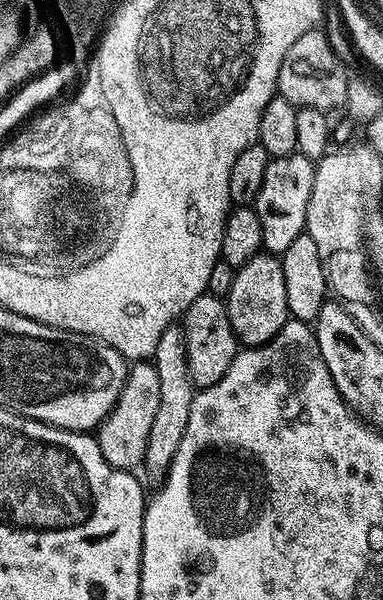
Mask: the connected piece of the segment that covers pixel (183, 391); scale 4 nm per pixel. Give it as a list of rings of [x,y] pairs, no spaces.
[[[174,323],[166,327],[166,331],[162,331],[162,339],[158,339],[154,364],[160,380],[160,402],[154,415],[154,423],[150,427],[150,440],[146,443],[146,459],[142,469],[153,477],[153,482],[159,483],[164,480],[164,474],[174,459],[174,451],[178,451],[178,443],[182,443],[182,435],[186,435],[194,396],[194,386],[186,359],[184,330],[179,324]]]

